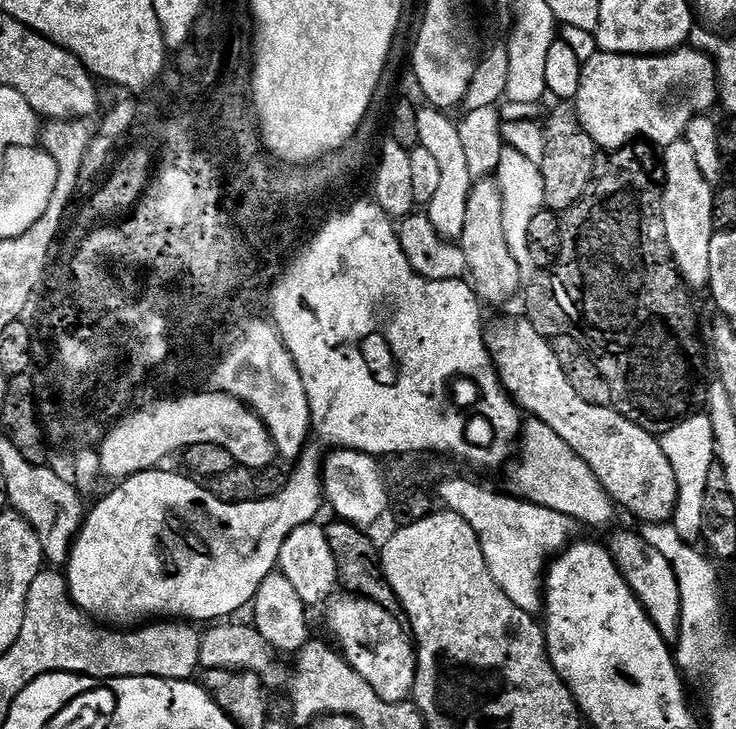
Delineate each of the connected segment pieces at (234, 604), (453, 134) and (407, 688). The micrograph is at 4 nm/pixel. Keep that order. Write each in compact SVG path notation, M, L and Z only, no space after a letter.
M311 450L300 453L295 461L293 472L287 473L284 481L284 489L277 496L266 496L257 498L250 502L241 504L227 504L219 500L199 479L191 475L179 476L176 472L160 472L164 470L153 470L150 472L139 472L129 476L127 480L121 480L115 485L116 488L109 496L104 496L96 505L91 505L90 511L85 515L84 523L80 526L80 532L76 535L76 541L72 543L72 552L68 556L66 565L66 579L68 581L68 592L72 600L83 612L87 612L93 620L105 626L136 626L149 618L183 618L188 622L196 620L212 620L208 622L220 622L225 618L232 618L239 608L244 608L253 603L258 594L258 586L266 582L271 572L277 571L280 563L280 551L286 542L286 538L298 526L306 526L317 519L320 507L325 507L326 497L322 483L322 468L316 464L316 456Z
M424 106L417 111L419 145L430 150L439 165L440 183L432 201L426 206L426 215L430 223L448 240L459 241L462 230L466 226L466 206L472 193L472 178L466 164L465 148L459 138L460 128L451 120L449 113L437 110L431 106Z
M352 593L333 595L326 611L328 628L336 635L335 643L349 666L374 686L378 698L391 704L405 703L411 697L416 681L416 649L405 625L400 625L401 621L382 610L382 606Z

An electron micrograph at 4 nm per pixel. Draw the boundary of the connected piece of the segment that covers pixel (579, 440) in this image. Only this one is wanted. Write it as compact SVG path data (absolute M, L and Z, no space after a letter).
M526 315L489 319L484 325L484 341L504 391L529 417L546 422L546 426L550 426L554 434L566 442L566 446L570 446L584 459L614 503L623 511L625 508L633 512L640 522L650 524L662 524L677 515L678 478L674 478L674 466L670 466L670 458L666 458L659 439L653 433L642 430L642 426L627 420L615 407L603 408L583 400L578 390L570 386L570 378L566 378L566 370L562 370L562 362L554 358L551 339L538 334Z

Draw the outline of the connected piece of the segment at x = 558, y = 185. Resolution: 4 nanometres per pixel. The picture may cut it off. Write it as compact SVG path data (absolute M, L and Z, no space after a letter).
M560 102L557 108L543 121L546 138L546 154L539 164L544 179L544 202L551 211L563 214L584 197L588 184L596 169L598 149L594 138L586 134L578 118L575 107L568 102Z

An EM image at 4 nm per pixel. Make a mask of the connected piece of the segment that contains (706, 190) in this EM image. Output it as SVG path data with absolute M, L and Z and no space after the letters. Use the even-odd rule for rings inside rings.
M684 139L674 142L663 149L664 180L662 179L662 199L664 201L664 221L666 238L672 251L672 259L680 270L684 283L693 289L702 289L710 278L710 244L714 233L712 226L713 185L702 178L698 161ZM696 287L696 288L695 288Z

